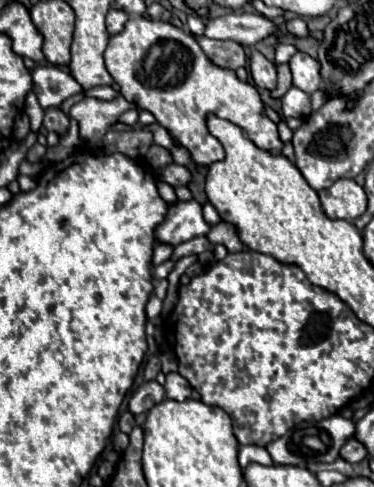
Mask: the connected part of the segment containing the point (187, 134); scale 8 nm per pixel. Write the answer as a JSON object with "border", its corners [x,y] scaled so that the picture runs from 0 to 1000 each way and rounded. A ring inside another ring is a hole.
{"border":[[[348,33],[332,62],[294,78],[278,131],[321,177],[321,193],[332,185],[342,209],[358,209],[374,226],[406,230],[422,255],[476,283],[529,337],[556,341],[599,324],[594,296],[551,263],[556,230],[642,259],[690,304],[722,308],[727,316],[749,316],[754,308],[743,263],[701,234],[701,205],[684,181],[642,168],[626,144],[572,136],[508,70],[449,45]]]}

